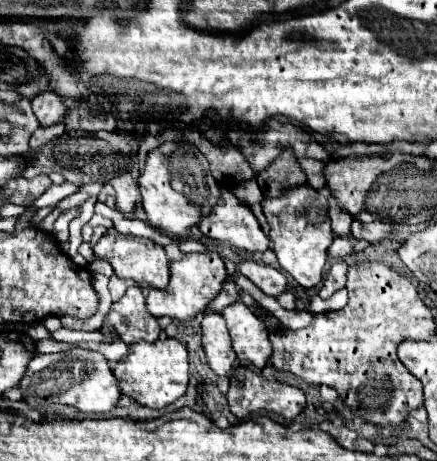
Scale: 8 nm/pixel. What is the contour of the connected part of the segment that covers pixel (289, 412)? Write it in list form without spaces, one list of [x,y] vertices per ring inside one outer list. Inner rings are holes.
[[[236,366],[228,378],[230,378],[230,390],[228,390],[226,398],[228,398],[228,406],[230,406],[232,414],[236,414],[238,418],[246,418],[246,416],[252,416],[262,410],[272,410],[276,414],[282,414],[286,420],[292,420],[306,406],[306,396],[300,388],[282,386],[282,384],[264,380],[262,376],[252,372],[248,366]]]

